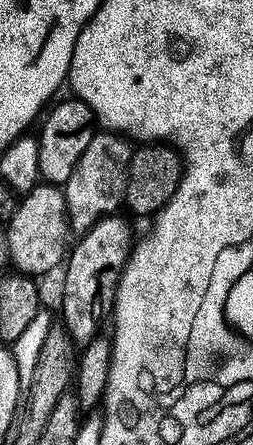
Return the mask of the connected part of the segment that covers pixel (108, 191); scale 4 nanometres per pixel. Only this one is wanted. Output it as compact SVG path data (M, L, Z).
M105 130L94 136L91 146L87 146L87 154L79 158L75 174L71 174L63 188L65 205L69 208L69 226L74 233L90 232L98 220L114 215L113 203L116 200L118 203L119 190L129 181L129 163L134 151L134 145L124 135Z

